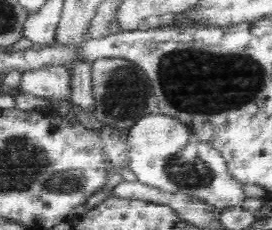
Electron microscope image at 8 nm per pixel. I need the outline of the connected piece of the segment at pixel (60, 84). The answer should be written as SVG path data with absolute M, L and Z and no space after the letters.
M45 66L21 74L22 90L52 100L71 100L73 91L72 71L63 66Z

